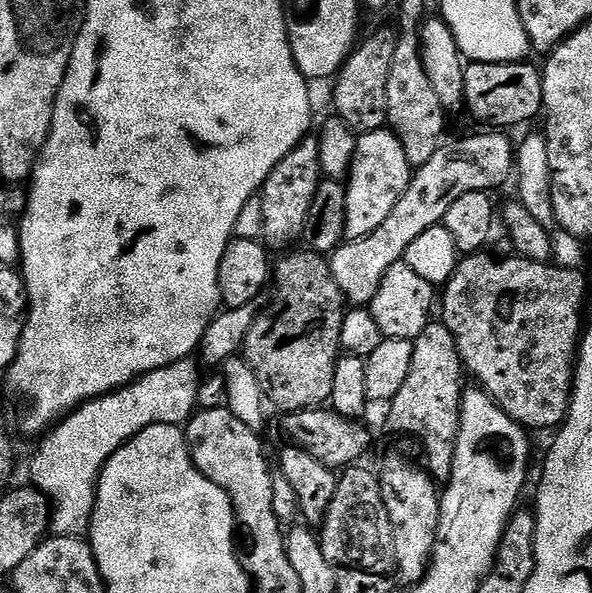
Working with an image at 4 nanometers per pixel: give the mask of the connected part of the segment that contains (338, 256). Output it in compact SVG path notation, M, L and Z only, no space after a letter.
M487 132L491 133L485 134L484 137L463 137L460 141L449 142L450 140L448 140L446 143L440 144L439 149L433 151L429 163L418 166L412 172L409 187L403 192L401 199L397 199L397 207L393 207L393 211L389 211L385 223L381 223L381 227L377 227L377 231L369 231L369 235L344 240L339 248L330 254L329 260L333 279L343 293L344 298L352 306L370 306L372 299L375 298L381 287L381 279L385 279L389 267L393 267L403 260L405 251L409 251L409 243L413 243L413 239L417 239L417 235L429 231L429 227L440 224L443 216L449 211L449 207L454 201L461 199L461 195L495 191L498 185L503 185L506 181L508 184L512 180L515 171L516 146L513 141L511 145L510 139L503 134L506 132Z

